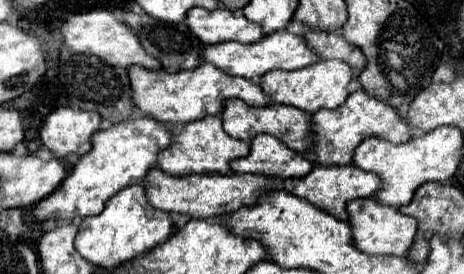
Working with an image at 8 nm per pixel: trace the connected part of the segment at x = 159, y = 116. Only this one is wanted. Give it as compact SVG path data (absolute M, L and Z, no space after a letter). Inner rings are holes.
M199 64L193 70L181 70L177 74L167 74L165 70L145 70L141 66L129 66L129 84L131 84L131 98L133 106L149 118L155 118L159 122L195 122L205 116L219 114L223 108L223 102L227 98L239 98L249 106L265 106L269 104L269 98L263 94L259 84L253 84L247 78L233 78L225 72L221 72L213 64Z

